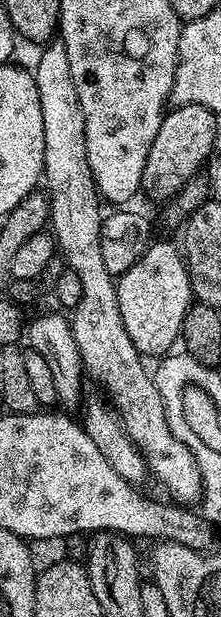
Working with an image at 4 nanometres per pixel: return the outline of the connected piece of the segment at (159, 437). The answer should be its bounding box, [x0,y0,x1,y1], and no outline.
[32,39,201,507]

